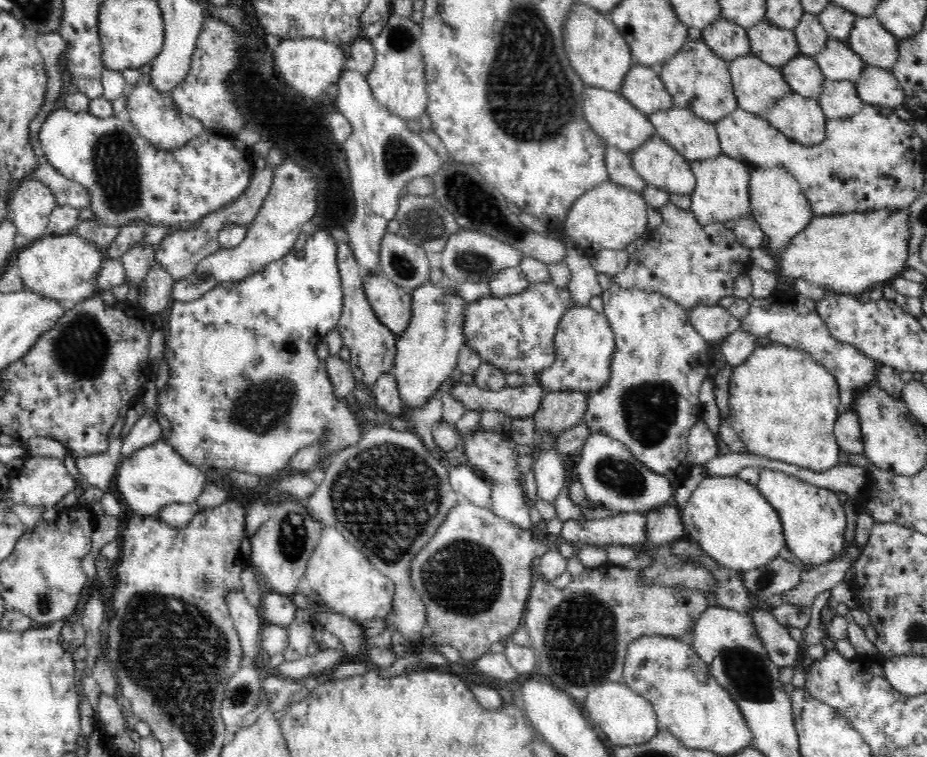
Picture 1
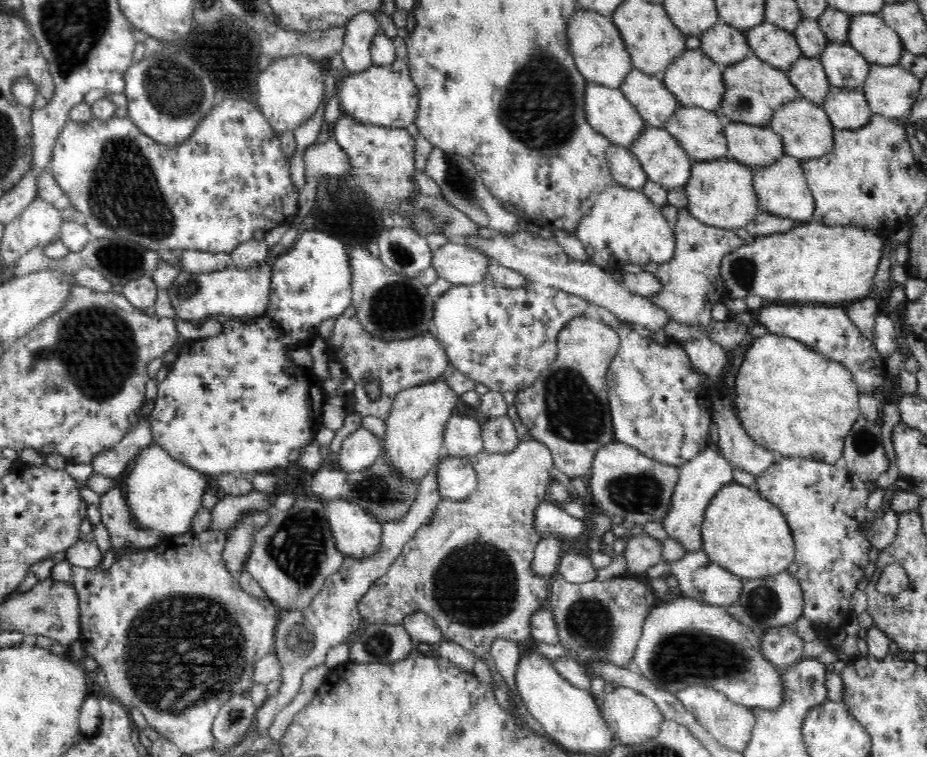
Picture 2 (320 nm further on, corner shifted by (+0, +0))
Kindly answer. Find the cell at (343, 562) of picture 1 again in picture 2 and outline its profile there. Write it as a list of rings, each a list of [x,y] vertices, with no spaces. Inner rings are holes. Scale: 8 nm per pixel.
[[[334,500],[323,503],[334,535],[334,548],[342,557],[376,556],[382,544],[382,525],[354,502]]]

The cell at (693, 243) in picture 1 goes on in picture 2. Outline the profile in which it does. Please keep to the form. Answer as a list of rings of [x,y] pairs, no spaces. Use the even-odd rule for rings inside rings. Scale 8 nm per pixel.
[[[686,208],[677,212],[674,224],[675,252],[666,263],[650,263],[643,266],[643,271],[658,278],[662,290],[649,298],[650,302],[666,311],[672,321],[682,322],[688,326],[707,328],[708,338],[724,347],[727,354],[734,354],[739,347],[748,346],[751,341],[748,330],[751,324],[736,323],[729,318],[725,321],[714,320],[712,306],[721,302],[726,296],[725,284],[720,275],[722,260],[745,246],[745,240],[739,238],[735,230],[706,226]]]

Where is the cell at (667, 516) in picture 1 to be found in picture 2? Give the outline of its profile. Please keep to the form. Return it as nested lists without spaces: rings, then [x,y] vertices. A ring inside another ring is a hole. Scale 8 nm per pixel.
[[[644,533],[629,538],[623,552],[627,570],[634,573],[645,573],[650,566],[656,566],[662,558],[662,542]]]

